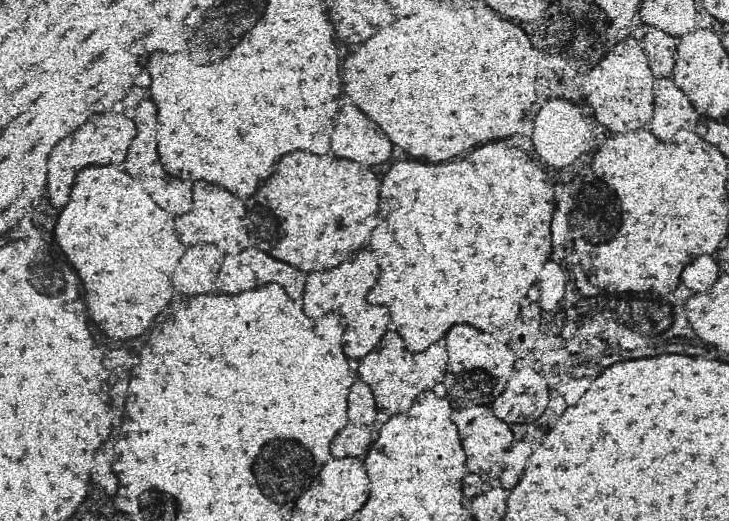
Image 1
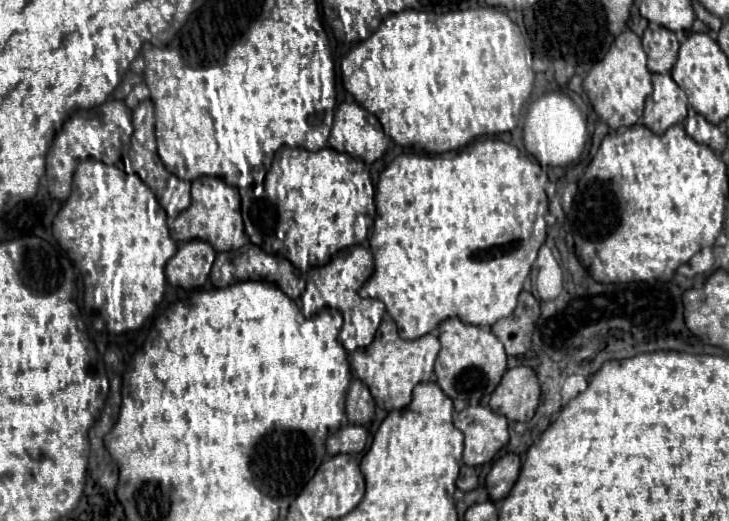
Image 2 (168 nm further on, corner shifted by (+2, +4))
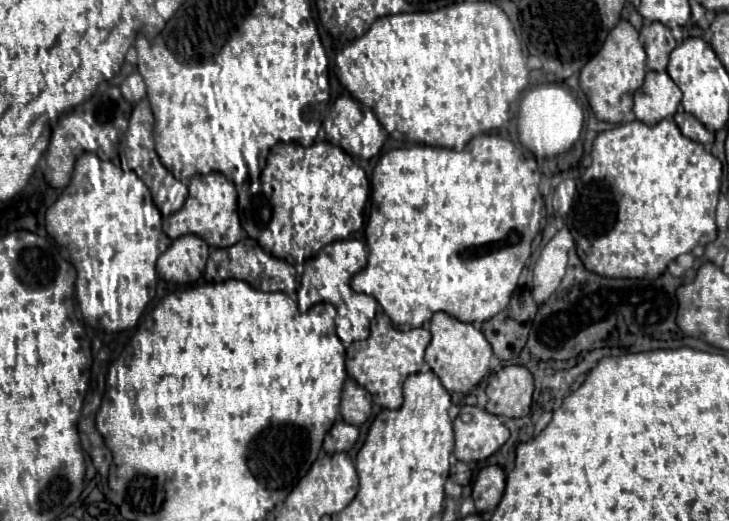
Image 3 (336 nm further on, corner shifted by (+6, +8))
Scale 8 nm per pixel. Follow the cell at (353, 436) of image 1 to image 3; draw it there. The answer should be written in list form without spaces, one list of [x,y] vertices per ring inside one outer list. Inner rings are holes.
[[[336,422],[324,438],[326,452],[348,452],[358,440],[358,428],[346,422]]]

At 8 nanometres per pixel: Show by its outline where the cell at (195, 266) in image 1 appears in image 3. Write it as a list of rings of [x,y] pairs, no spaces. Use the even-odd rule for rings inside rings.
[[[188,234],[170,244],[170,248],[158,258],[156,270],[168,282],[192,284],[202,276],[206,260],[208,244],[194,234]]]

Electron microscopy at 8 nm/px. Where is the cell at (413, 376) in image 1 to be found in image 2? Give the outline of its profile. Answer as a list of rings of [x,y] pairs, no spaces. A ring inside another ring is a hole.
[[[386,318],[382,320],[374,342],[368,348],[352,352],[352,371],[368,388],[378,407],[390,412],[406,408],[412,400],[412,390],[420,382],[428,382],[434,372],[434,362],[440,352],[440,342],[434,334],[426,334],[418,340],[402,340],[396,324]]]

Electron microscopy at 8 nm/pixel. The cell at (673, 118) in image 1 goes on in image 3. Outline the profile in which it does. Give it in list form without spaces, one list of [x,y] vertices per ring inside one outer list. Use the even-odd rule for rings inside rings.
[[[648,70],[642,88],[634,94],[634,114],[644,124],[658,124],[676,114],[680,100],[682,92],[668,72]]]

